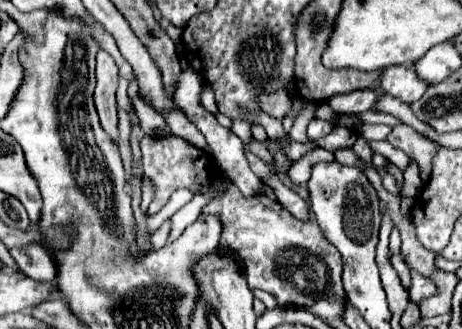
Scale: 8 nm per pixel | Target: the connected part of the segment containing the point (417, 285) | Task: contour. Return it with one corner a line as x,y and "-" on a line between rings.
403,258
403,262
410,270
411,273
411,287
410,290
410,297
409,299
415,303
419,303
421,300
425,298
429,298
433,294
436,294
437,288
435,284
428,278
424,278
422,275
417,273
414,269
410,267
407,261

